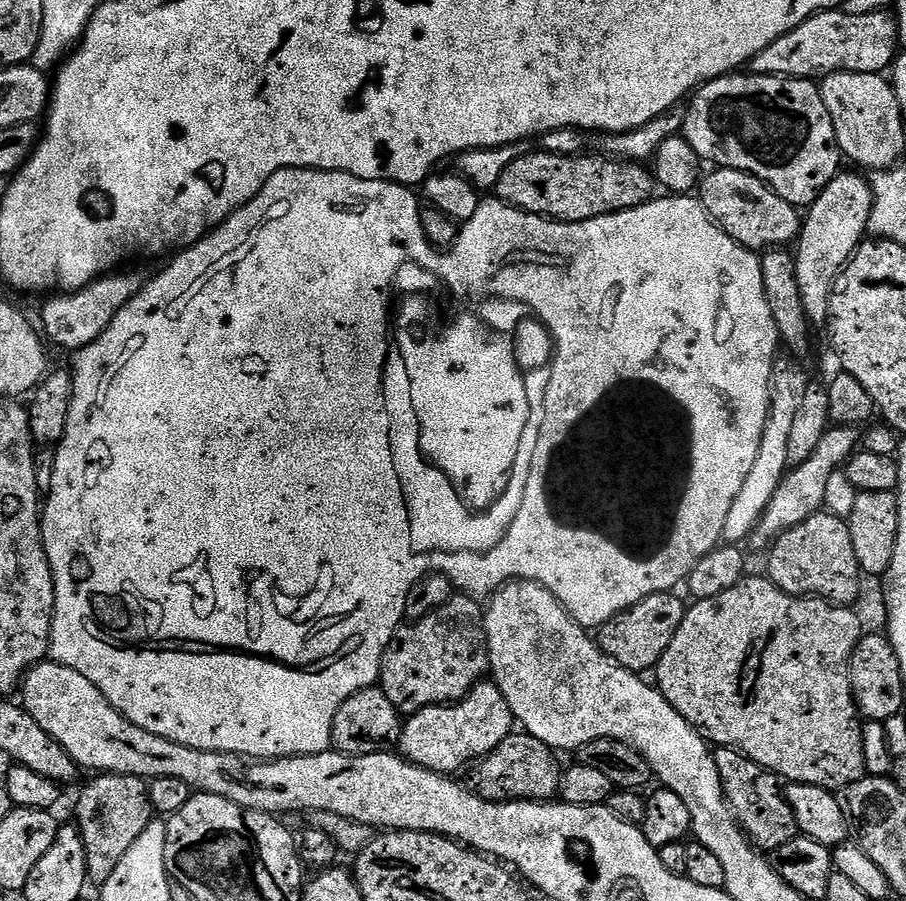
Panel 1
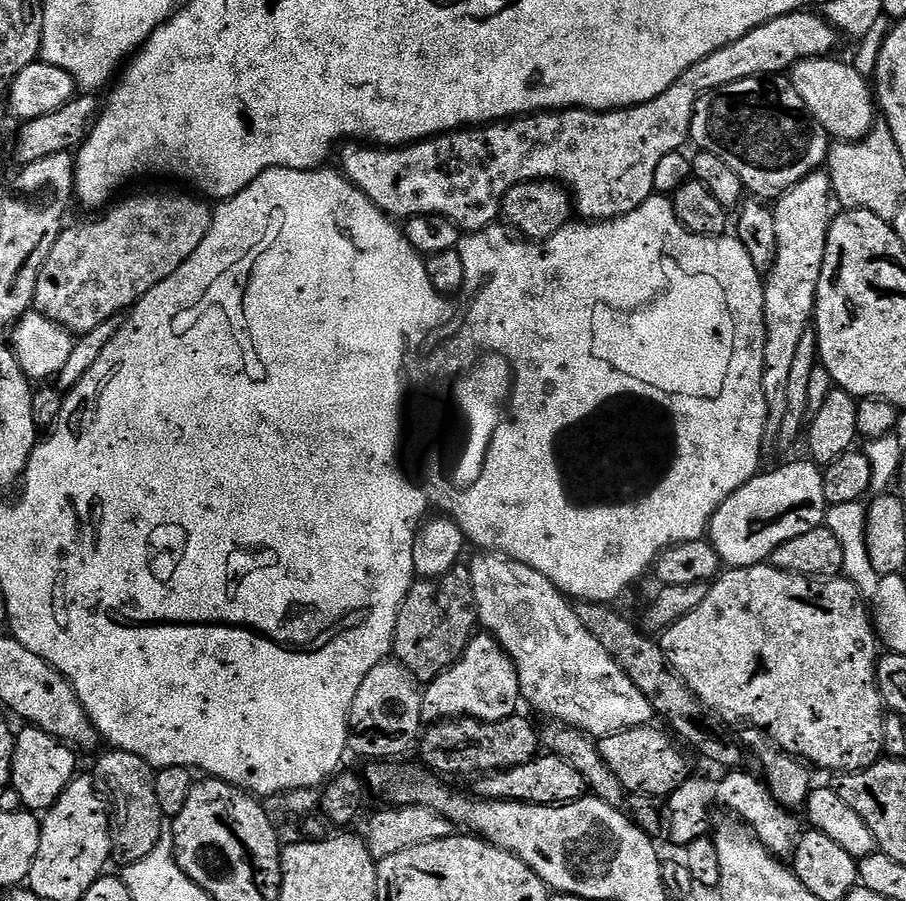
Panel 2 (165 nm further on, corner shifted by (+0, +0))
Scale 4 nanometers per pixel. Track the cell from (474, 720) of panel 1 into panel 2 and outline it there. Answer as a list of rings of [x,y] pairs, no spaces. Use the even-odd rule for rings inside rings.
[[[487,634],[473,635],[458,662],[438,674],[438,678],[427,681],[423,693],[422,714],[428,722],[463,719],[498,722],[517,715],[516,707],[522,704],[514,662],[496,638]]]

